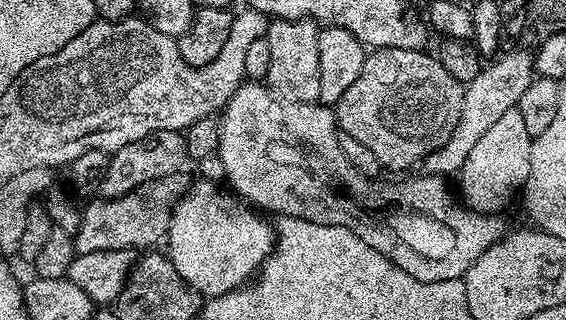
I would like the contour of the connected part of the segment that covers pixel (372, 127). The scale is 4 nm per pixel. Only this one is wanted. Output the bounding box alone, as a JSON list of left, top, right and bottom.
[333,48,464,171]

